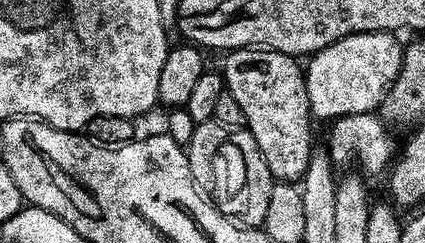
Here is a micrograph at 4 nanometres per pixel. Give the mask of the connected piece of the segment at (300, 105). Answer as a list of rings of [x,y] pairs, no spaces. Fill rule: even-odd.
[[[262,48],[232,50],[221,67],[227,89],[241,104],[245,112],[245,126],[250,130],[272,179],[295,182],[302,179],[309,168],[309,156],[313,149],[311,125],[313,119],[307,95],[307,80],[301,66],[290,54]]]

